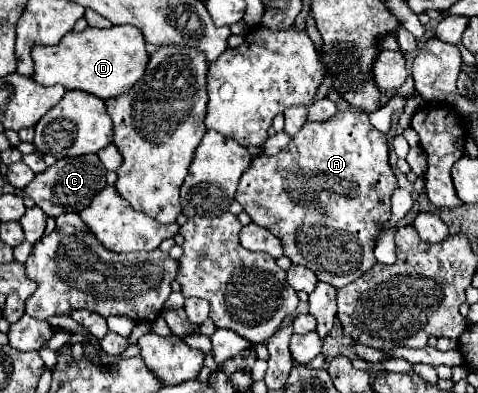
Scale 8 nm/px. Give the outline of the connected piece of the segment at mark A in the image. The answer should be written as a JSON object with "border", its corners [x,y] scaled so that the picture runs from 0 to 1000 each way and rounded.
{"border":[[[709,282],[672,313],[642,308],[613,349],[600,384],[588,384],[575,399],[550,394],[525,410],[525,425],[500,461],[492,506],[529,567],[550,567],[554,583],[592,613],[596,649],[613,669],[646,679],[667,715],[713,735],[785,674],[785,598],[818,552],[818,491],[831,476],[831,455],[810,415],[810,384],[805,338],[789,333],[772,313],[768,288]]]}

